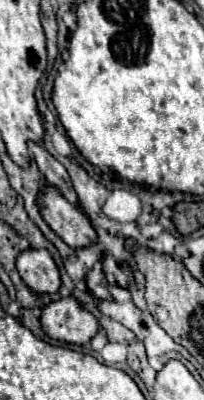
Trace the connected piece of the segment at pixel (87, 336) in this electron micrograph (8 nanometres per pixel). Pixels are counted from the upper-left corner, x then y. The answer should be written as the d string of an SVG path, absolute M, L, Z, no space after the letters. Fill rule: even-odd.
M60 298L50 302L42 310L40 324L46 336L52 340L74 346L88 346L98 332L96 318L82 310L74 298Z

